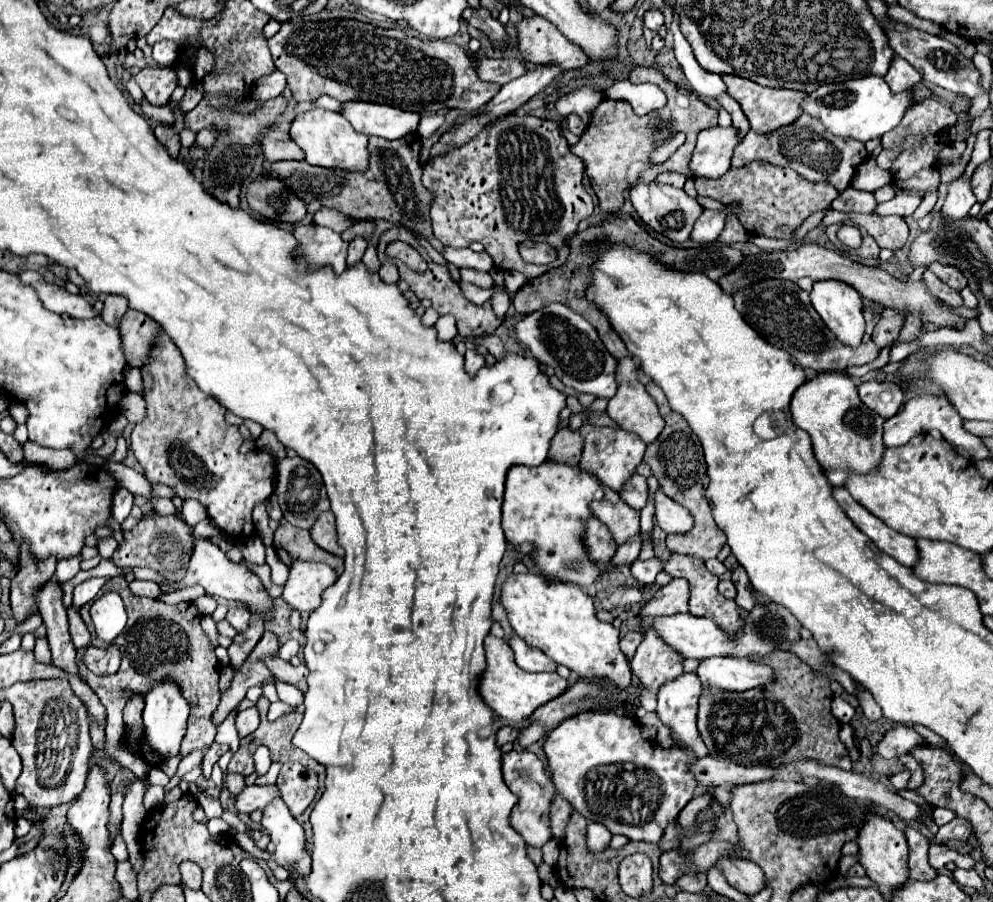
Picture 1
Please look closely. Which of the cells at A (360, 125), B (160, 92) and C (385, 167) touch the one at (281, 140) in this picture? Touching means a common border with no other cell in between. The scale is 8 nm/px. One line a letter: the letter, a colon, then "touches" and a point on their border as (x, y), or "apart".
A: apart
B: apart
C: touches (286, 160)

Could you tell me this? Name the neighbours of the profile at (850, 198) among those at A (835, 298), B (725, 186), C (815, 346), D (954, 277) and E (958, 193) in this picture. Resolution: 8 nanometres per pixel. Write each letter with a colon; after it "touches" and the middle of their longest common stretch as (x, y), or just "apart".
A: apart
B: touches (833, 199)
C: apart
D: apart
E: apart

